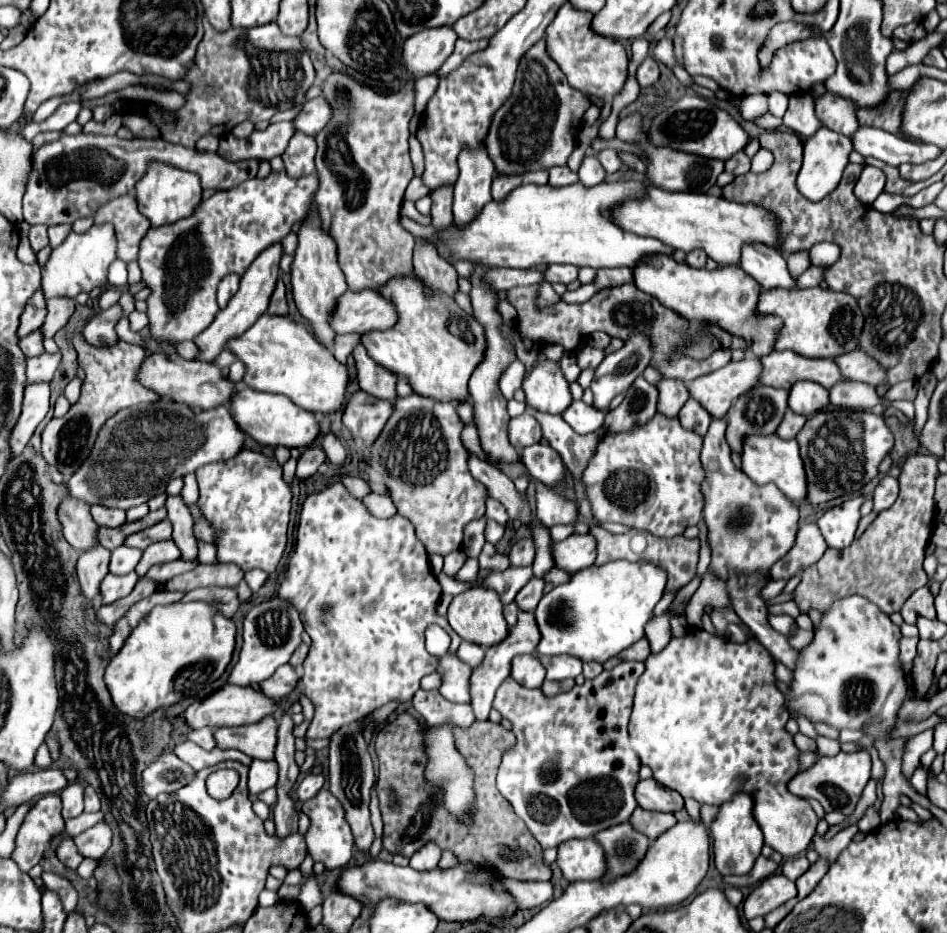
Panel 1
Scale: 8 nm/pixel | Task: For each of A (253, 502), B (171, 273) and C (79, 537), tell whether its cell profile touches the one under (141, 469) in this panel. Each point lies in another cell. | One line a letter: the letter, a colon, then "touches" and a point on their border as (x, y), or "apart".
A: touches (217, 460)
B: apart
C: touches (79, 499)

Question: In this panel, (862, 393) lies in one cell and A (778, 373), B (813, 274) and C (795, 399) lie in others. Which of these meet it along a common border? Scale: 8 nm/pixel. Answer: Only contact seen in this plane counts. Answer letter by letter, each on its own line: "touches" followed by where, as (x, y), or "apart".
A: touches (836, 383)
B: apart
C: touches (829, 398)

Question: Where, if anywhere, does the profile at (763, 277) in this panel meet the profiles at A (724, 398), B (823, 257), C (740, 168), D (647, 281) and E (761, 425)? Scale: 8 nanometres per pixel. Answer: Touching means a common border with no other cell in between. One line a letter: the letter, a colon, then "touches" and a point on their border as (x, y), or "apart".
A: apart
B: apart
C: apart
D: touches (750, 276)
E: apart

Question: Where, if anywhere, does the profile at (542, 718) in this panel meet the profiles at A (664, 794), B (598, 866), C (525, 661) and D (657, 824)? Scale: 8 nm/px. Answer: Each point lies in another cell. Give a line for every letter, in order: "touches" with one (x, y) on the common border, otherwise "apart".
A: touches (634, 795)
B: touches (573, 837)
C: touches (523, 684)
D: touches (632, 813)

